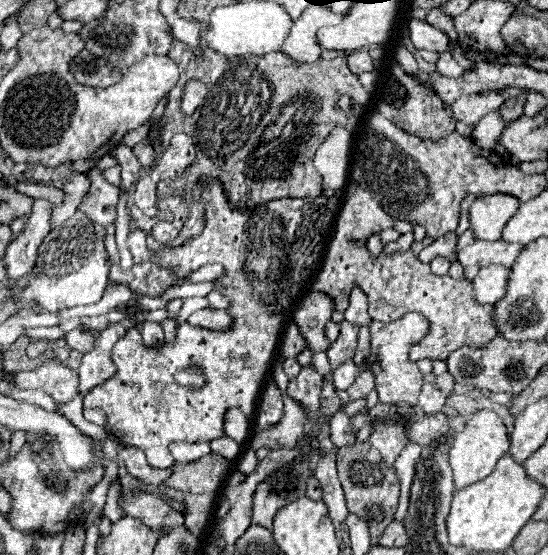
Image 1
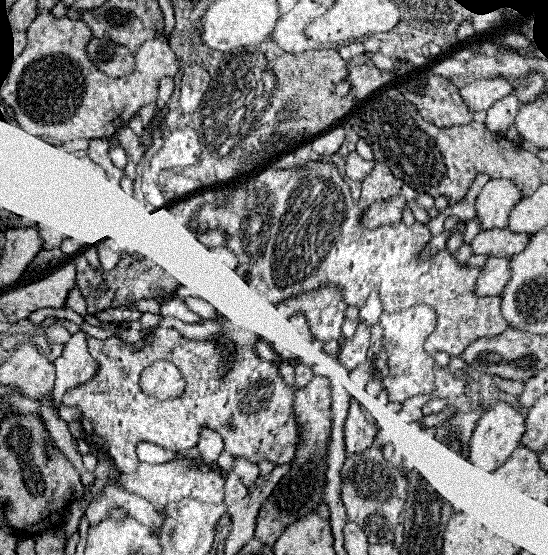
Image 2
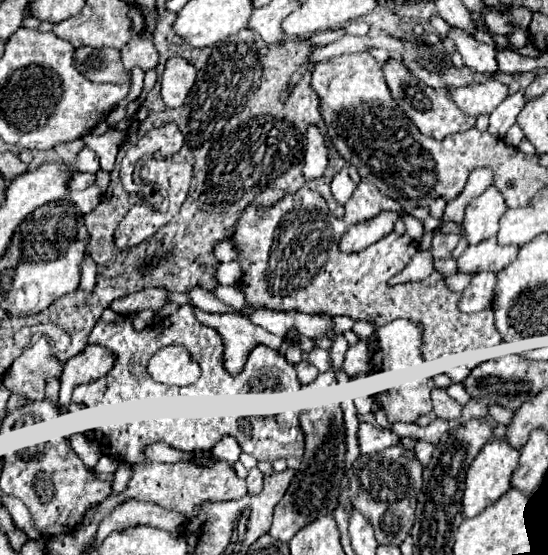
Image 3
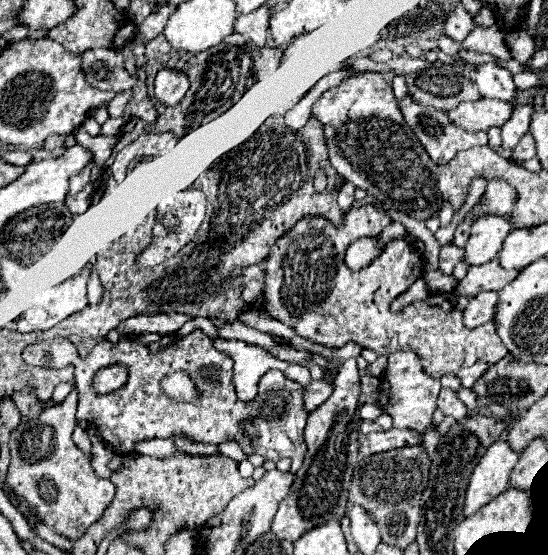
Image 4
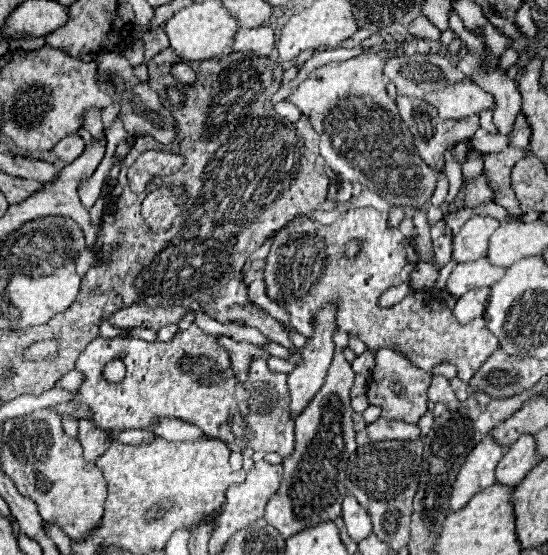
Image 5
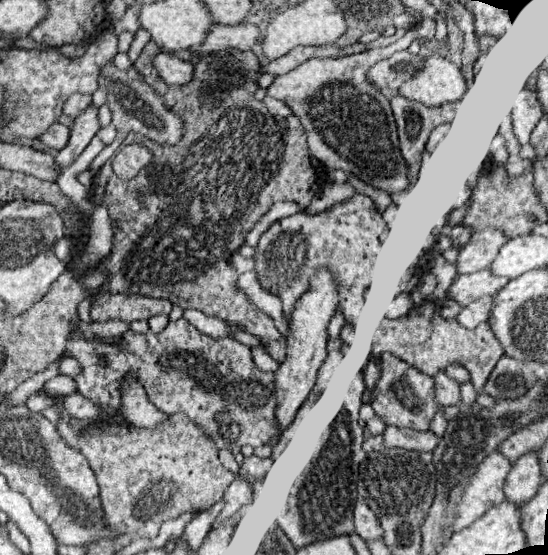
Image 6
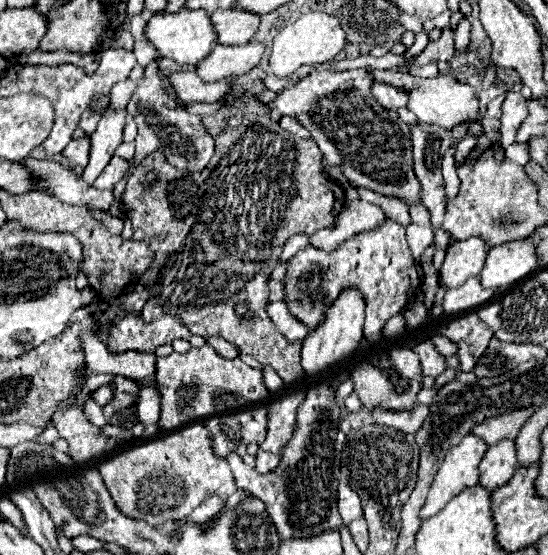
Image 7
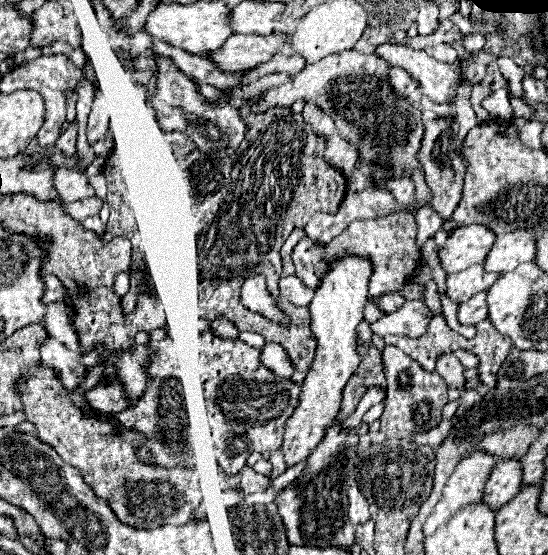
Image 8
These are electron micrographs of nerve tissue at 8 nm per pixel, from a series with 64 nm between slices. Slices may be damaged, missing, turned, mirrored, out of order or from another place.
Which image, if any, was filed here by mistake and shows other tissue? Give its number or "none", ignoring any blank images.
none

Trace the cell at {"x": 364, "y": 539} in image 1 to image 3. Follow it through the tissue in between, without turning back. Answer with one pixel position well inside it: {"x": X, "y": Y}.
{"x": 361, "y": 532}

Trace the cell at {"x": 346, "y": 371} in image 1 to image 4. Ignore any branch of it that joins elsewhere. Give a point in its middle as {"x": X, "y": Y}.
{"x": 370, "y": 411}

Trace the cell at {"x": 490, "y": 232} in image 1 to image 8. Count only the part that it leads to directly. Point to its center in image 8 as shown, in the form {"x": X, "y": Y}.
{"x": 469, "y": 245}

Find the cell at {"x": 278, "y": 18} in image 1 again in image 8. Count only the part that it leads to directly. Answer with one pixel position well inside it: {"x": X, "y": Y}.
{"x": 199, "y": 27}

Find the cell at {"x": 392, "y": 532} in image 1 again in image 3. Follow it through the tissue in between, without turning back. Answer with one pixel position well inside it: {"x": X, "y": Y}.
{"x": 385, "y": 554}

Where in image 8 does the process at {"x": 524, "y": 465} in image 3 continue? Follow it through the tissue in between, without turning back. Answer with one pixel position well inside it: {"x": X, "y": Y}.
{"x": 505, "y": 480}

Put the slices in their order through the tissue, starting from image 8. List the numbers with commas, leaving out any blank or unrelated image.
8, 7, 6, 5, 4, 3, 2, 1

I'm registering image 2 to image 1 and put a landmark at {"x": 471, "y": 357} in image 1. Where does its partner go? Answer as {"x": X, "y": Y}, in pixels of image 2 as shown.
{"x": 486, "y": 344}

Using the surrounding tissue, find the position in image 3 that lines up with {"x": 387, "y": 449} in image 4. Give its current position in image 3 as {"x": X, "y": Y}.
{"x": 382, "y": 448}

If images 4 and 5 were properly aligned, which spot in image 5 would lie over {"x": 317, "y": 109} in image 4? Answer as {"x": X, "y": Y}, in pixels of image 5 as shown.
{"x": 308, "y": 99}

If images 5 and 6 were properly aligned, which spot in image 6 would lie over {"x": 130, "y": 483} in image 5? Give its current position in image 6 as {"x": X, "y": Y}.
{"x": 121, "y": 477}

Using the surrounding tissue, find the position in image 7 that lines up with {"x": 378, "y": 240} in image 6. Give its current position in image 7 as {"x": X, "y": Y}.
{"x": 399, "y": 265}

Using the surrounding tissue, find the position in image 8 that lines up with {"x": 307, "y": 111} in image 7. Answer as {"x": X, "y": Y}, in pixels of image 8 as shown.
{"x": 331, "y": 94}

